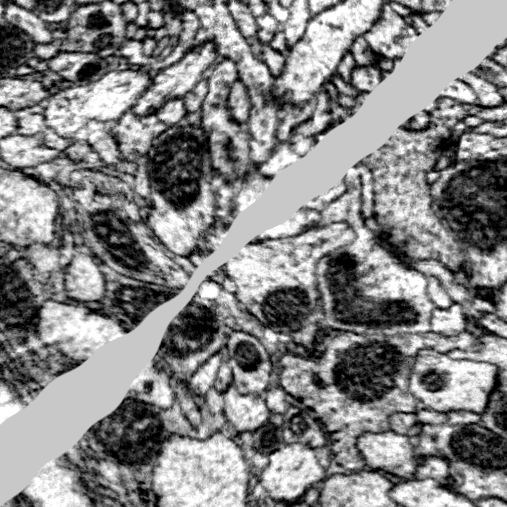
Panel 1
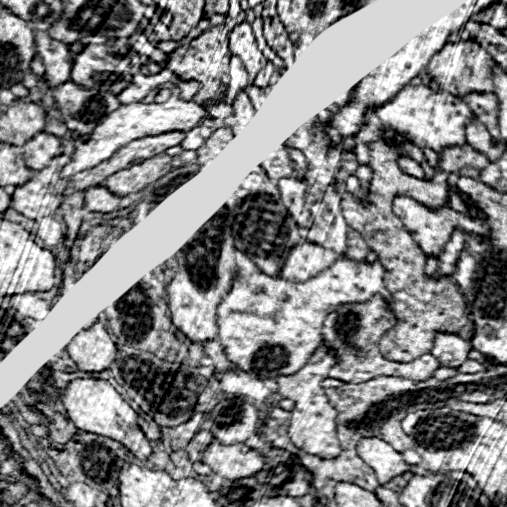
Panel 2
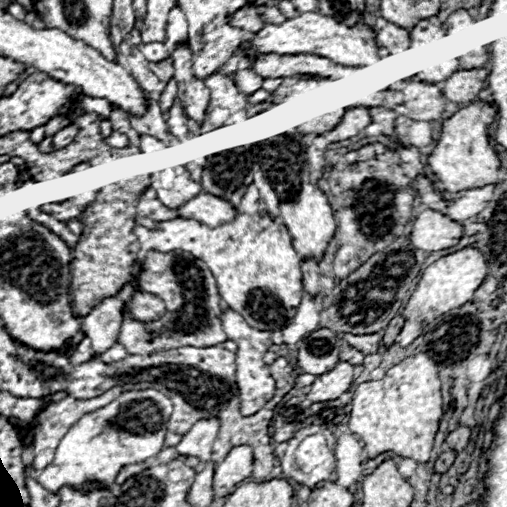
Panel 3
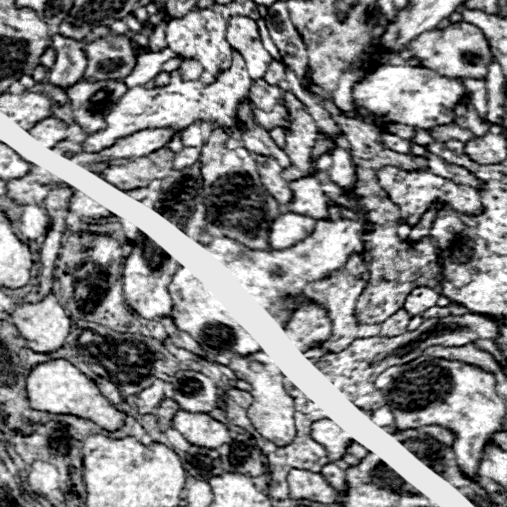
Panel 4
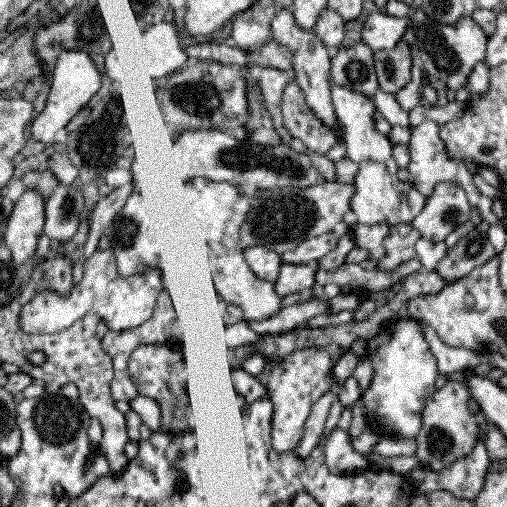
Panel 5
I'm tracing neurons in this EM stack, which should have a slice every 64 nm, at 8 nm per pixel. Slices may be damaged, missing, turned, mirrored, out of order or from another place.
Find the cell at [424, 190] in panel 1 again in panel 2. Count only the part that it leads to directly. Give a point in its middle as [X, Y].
[423, 305]

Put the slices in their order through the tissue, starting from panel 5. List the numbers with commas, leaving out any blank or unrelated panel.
5, 4, 2, 3, 1

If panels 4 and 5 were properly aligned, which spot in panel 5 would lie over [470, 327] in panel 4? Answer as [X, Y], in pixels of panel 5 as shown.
[119, 460]

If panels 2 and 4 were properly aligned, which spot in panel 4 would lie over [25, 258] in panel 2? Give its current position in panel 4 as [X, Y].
[5, 246]

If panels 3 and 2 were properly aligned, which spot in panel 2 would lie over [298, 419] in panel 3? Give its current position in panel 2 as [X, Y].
[277, 480]

